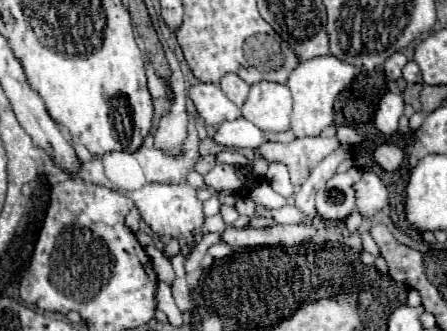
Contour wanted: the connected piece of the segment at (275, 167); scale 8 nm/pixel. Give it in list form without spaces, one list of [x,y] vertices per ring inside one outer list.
[[[273,162],[273,164],[269,166],[269,170],[267,170],[267,174],[265,174],[265,182],[267,182],[277,194],[281,194],[281,196],[293,196],[293,192],[295,192],[293,184],[289,182],[289,172],[287,172],[287,168],[285,168],[283,164],[279,164],[279,162]]]

